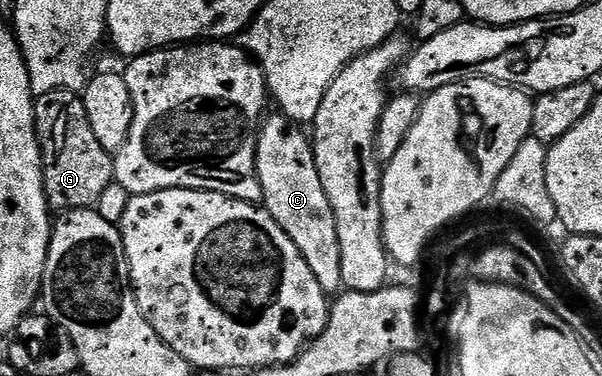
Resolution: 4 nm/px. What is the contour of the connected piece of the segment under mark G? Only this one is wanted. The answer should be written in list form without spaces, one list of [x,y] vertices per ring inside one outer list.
[[[68,90],[37,98],[36,132],[44,154],[44,188],[49,208],[56,213],[95,208],[102,193],[114,182],[116,165],[113,152],[102,149],[98,137],[94,137],[94,129],[90,129],[83,98]]]

